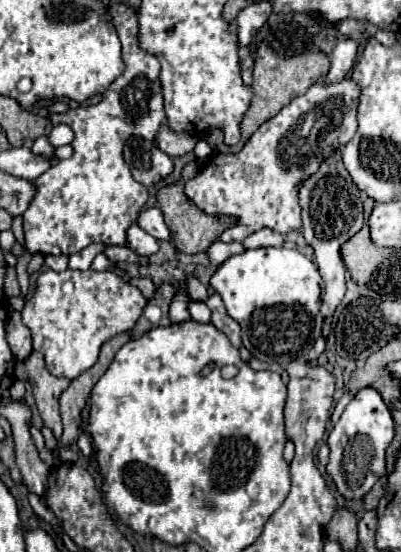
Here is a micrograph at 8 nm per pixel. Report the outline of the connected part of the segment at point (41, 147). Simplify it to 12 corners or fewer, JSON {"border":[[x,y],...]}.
{"border":[[45,137],[33,143],[35,155],[45,155],[45,159],[55,159],[55,149]]}

